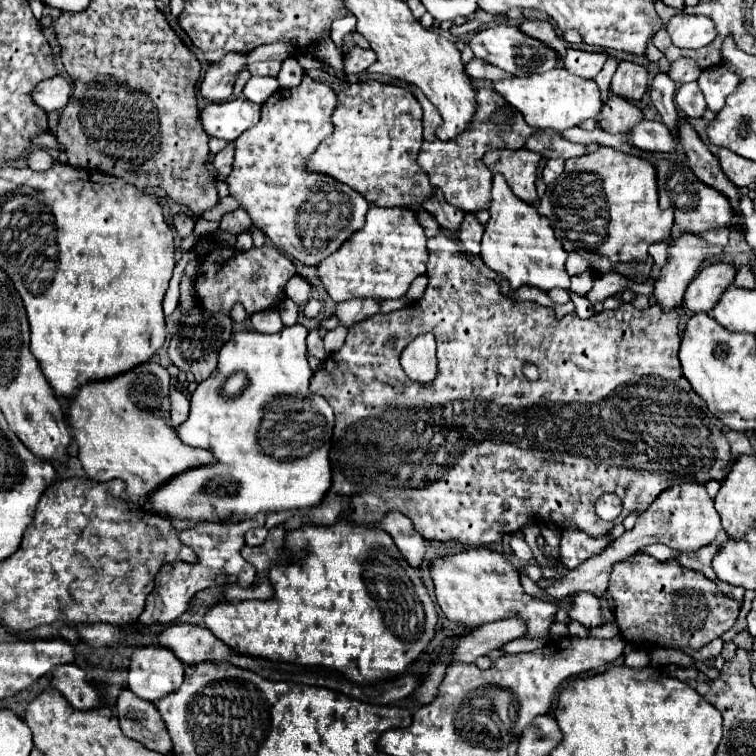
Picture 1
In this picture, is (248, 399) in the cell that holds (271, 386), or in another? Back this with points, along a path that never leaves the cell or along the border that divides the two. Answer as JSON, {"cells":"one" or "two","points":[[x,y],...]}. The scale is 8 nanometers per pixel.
{"cells":"one","points":[[257,389]]}

